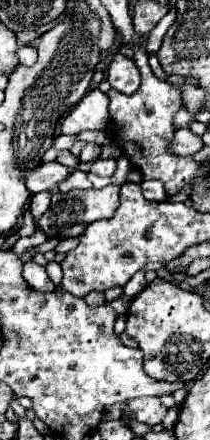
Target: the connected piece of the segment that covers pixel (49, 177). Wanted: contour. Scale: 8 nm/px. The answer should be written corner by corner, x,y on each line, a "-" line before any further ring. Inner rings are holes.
53,160
53,162
41,164
35,170
31,170
31,174
25,178
25,184
31,194
37,194
43,190
53,190
67,176
69,176
69,170

